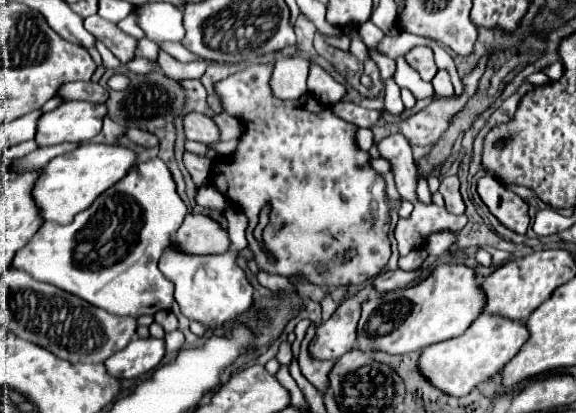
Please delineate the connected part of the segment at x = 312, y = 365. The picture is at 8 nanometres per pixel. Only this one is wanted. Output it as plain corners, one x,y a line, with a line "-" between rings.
311,325
309,331
307,331
307,335
305,335
305,339
303,339
303,343
301,343
298,362
299,367
301,367
301,373
307,377
307,381
313,383
323,393
325,387
327,387
327,383
329,383
327,375
329,375
329,371
333,369
335,363
333,361
317,361
317,359
311,357
309,343
311,343
313,337
315,337
315,327

